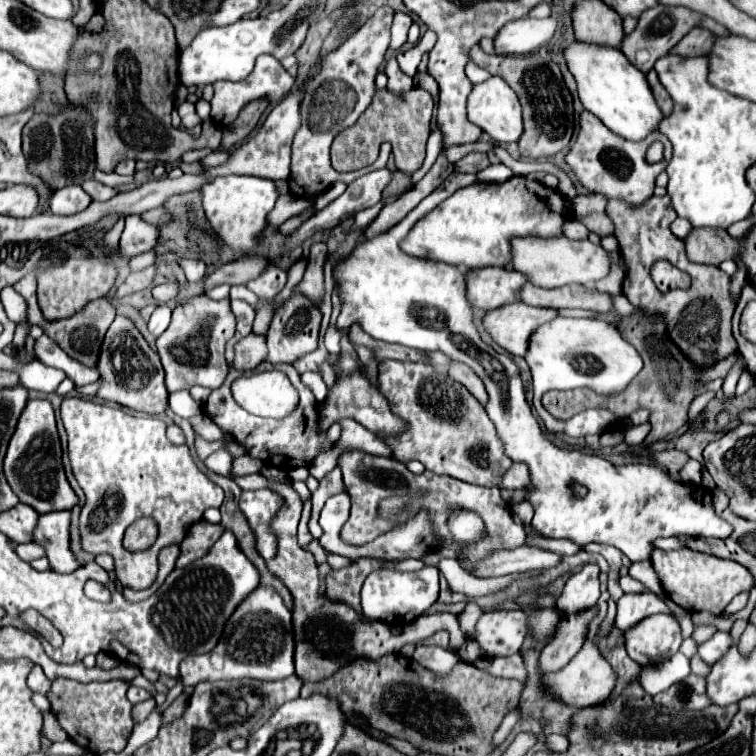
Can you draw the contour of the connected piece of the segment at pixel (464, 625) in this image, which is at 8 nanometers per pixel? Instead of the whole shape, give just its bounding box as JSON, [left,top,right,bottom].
[458,603,484,637]

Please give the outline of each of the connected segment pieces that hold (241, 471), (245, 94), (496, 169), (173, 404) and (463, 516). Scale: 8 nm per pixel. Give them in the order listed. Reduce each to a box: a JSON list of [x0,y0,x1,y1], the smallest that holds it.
[[230,455,264,477],[210,55,294,127],[476,163,514,183],[170,391,201,419],[448,507,484,541]]

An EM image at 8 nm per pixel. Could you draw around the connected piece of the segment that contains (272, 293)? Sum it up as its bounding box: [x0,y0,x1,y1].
[248,263,286,301]

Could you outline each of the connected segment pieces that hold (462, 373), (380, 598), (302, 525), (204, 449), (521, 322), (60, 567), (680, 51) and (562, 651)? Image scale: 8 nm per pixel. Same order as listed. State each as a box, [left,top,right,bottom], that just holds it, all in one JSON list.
[[448,361,488,405],[362,567,438,627],[297,503,313,548],[196,435,224,459],[482,301,558,355],[32,511,78,573],[672,27,716,57],[538,609,596,673]]

